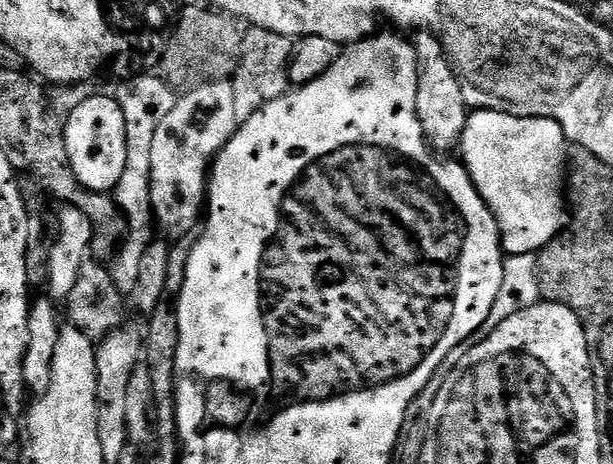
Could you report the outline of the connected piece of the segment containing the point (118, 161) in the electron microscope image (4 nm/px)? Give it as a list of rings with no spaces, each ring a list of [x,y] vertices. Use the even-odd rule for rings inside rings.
[[[112,96],[89,97],[86,101],[79,102],[74,107],[73,114],[65,121],[65,142],[69,165],[73,168],[73,174],[77,177],[78,183],[95,193],[109,193],[116,190],[119,179],[123,175],[123,167],[127,167],[127,133],[121,107],[121,104]]]

